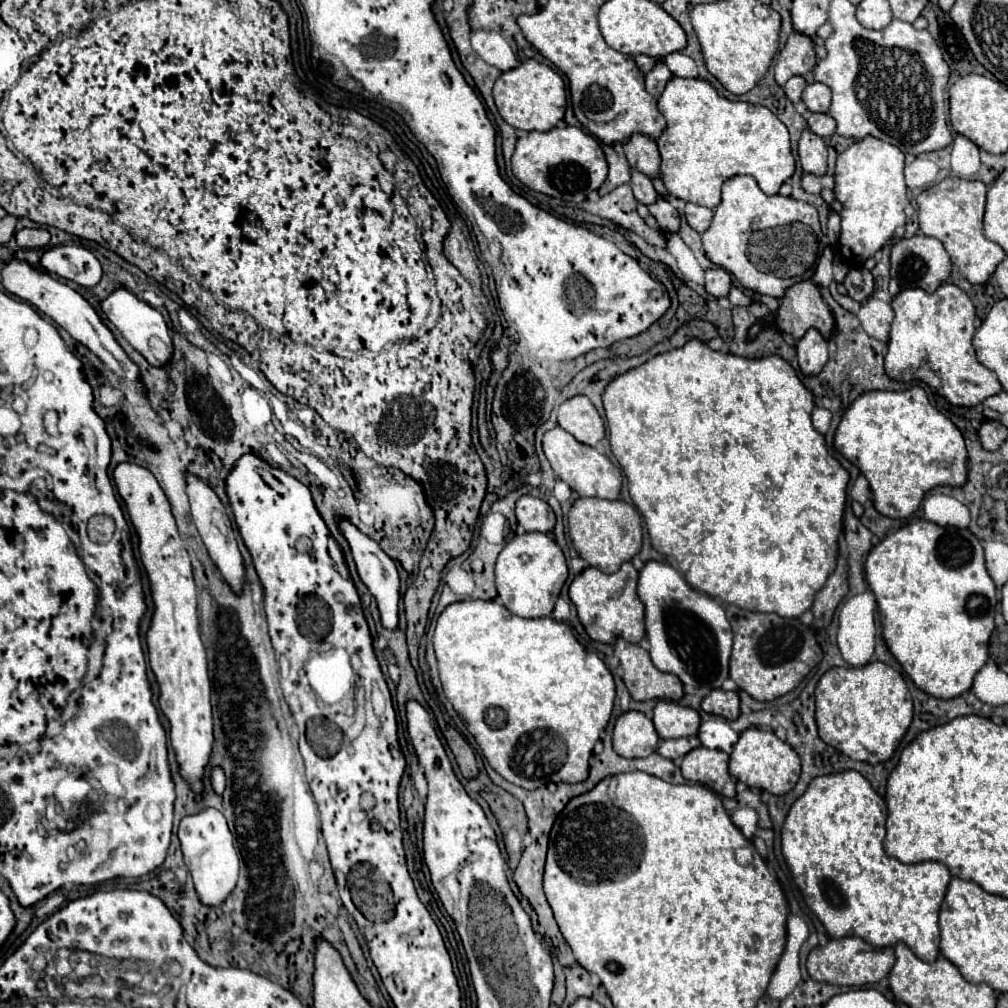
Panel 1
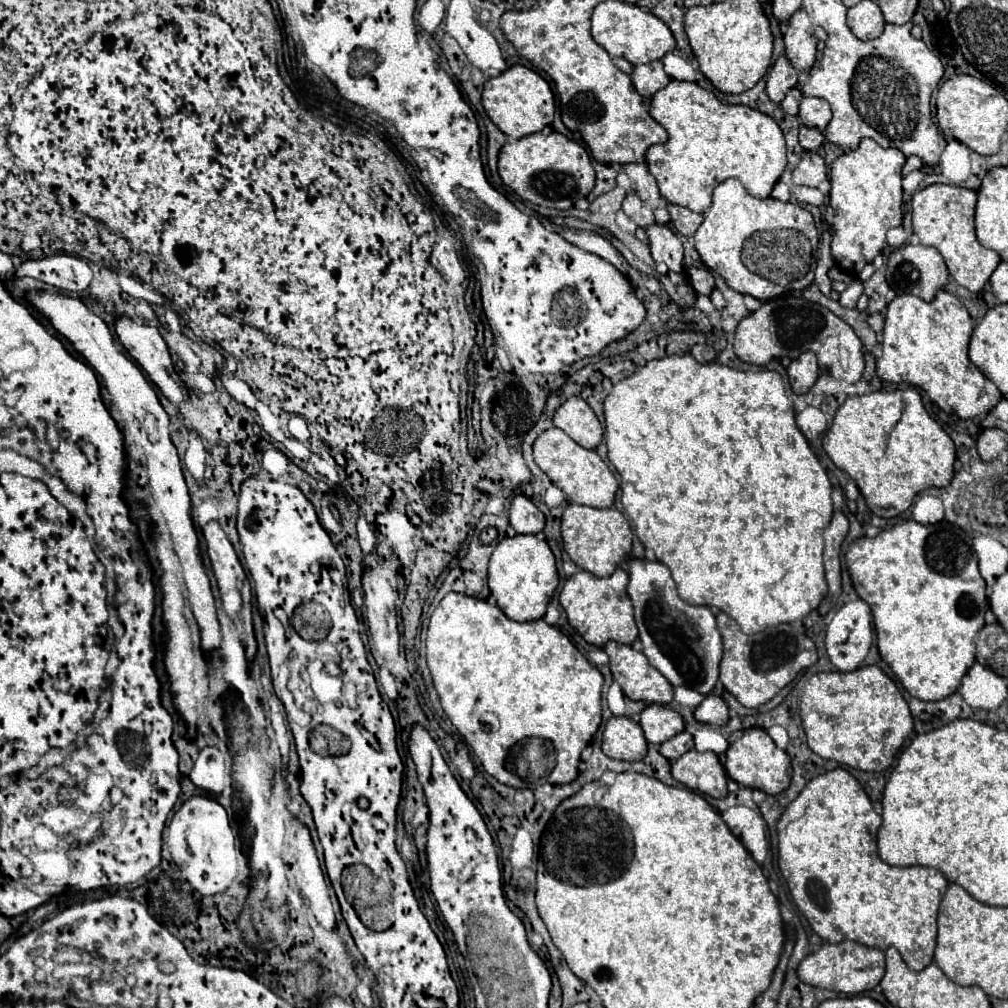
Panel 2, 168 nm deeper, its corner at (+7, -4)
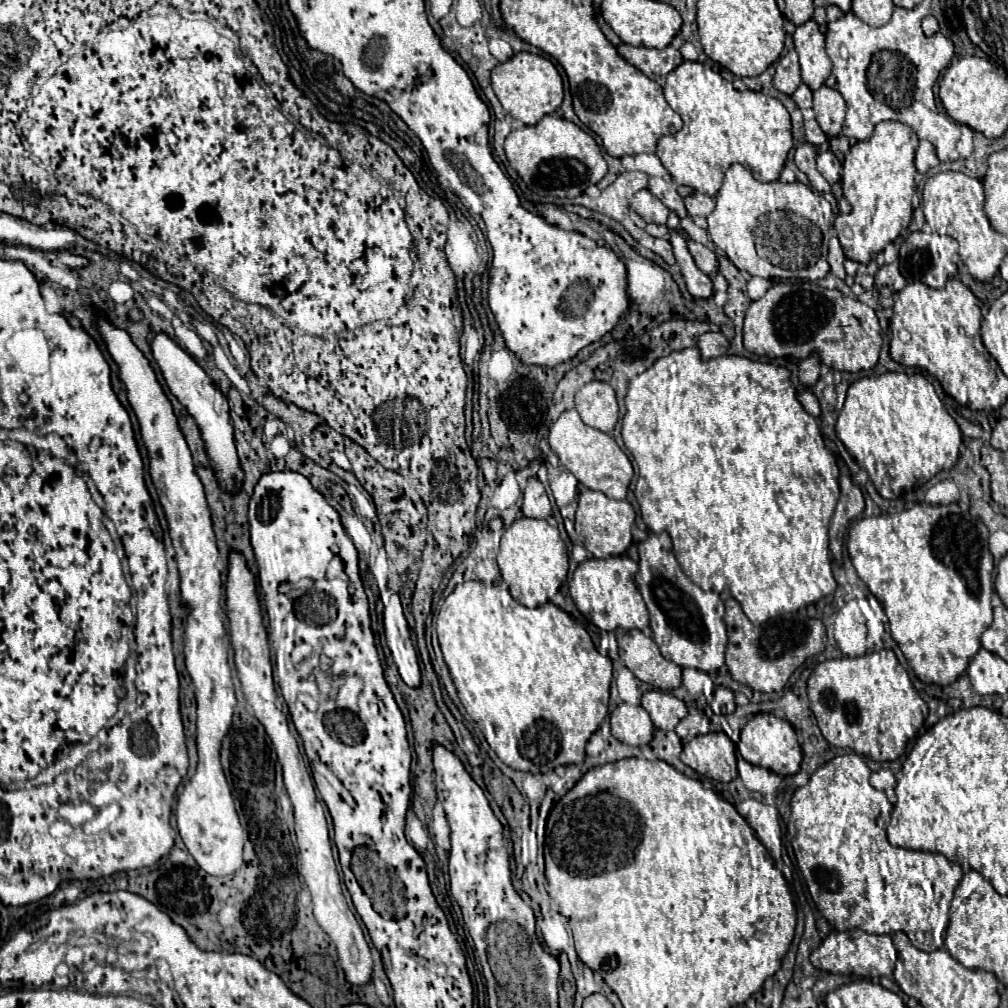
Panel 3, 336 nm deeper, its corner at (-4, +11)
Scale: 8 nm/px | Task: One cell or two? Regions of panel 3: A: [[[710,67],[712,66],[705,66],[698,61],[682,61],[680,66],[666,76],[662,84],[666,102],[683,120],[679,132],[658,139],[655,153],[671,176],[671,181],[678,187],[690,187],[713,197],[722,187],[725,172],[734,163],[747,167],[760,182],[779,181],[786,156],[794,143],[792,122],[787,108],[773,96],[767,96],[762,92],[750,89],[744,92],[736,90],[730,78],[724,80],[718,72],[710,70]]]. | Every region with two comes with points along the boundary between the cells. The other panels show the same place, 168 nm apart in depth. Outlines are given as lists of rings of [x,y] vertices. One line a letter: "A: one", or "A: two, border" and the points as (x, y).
A: one

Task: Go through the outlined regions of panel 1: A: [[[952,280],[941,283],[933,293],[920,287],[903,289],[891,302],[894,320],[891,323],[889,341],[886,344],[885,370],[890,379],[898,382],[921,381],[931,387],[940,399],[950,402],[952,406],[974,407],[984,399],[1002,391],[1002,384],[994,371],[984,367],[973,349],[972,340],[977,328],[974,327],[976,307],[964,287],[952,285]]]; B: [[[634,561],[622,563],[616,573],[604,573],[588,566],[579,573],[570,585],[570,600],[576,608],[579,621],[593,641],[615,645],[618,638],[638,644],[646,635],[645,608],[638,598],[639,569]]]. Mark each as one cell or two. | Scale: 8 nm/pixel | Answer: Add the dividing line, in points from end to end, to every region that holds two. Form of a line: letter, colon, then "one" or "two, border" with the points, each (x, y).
A: one
B: one

